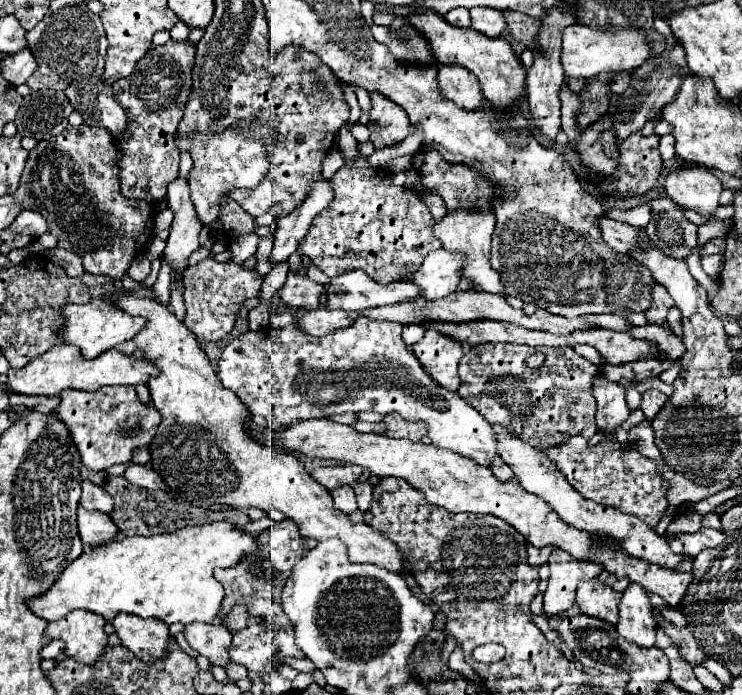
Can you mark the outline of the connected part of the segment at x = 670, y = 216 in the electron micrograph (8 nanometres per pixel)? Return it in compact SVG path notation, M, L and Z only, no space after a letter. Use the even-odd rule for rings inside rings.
M670 199L652 201L652 219L646 231L652 243L672 259L684 261L698 249L696 225L688 223L682 217L682 209Z

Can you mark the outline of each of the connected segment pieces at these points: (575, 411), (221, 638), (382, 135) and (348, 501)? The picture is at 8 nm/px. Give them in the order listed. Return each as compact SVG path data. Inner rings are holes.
M512 343L472 345L458 365L458 393L486 421L498 423L500 427L510 429L514 437L522 437L524 443L532 443L534 449L546 451L574 435L592 439L598 431L594 421L596 399L592 397L592 377L596 377L596 369L596 365L571 347L534 348ZM538 352L545 355L544 364L538 369L530 369L526 359Z
M192 623L184 629L184 637L192 649L210 659L214 665L226 667L230 663L228 649L232 641L232 633L222 625L210 623Z
M370 93L370 141L376 149L394 145L408 135L408 115L394 101L388 101L382 93Z
M342 485L342 487L336 487L330 491L332 499L334 499L334 507L346 515L354 513L358 509L358 503L356 503L356 495L352 491L350 485Z

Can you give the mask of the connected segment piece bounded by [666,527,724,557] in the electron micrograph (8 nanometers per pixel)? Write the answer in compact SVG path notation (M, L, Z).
M704 527L696 533L668 533L666 535L668 541L674 541L674 539L680 539L686 547L686 553L690 557L696 557L702 549L708 549L708 547L716 547L724 541L724 535L716 529L710 529L710 527Z

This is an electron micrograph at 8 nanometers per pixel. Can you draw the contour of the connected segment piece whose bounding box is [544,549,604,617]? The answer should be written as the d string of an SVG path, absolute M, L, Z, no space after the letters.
M554 549L550 559L550 579L544 593L544 611L548 617L570 609L576 601L576 587L580 581L590 581L604 571L604 565L592 561L576 561L570 553Z

